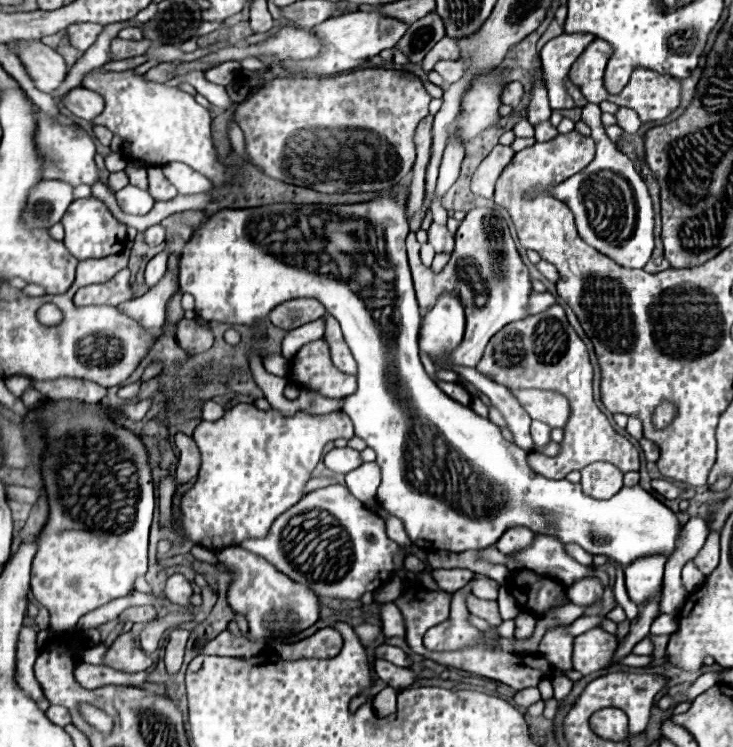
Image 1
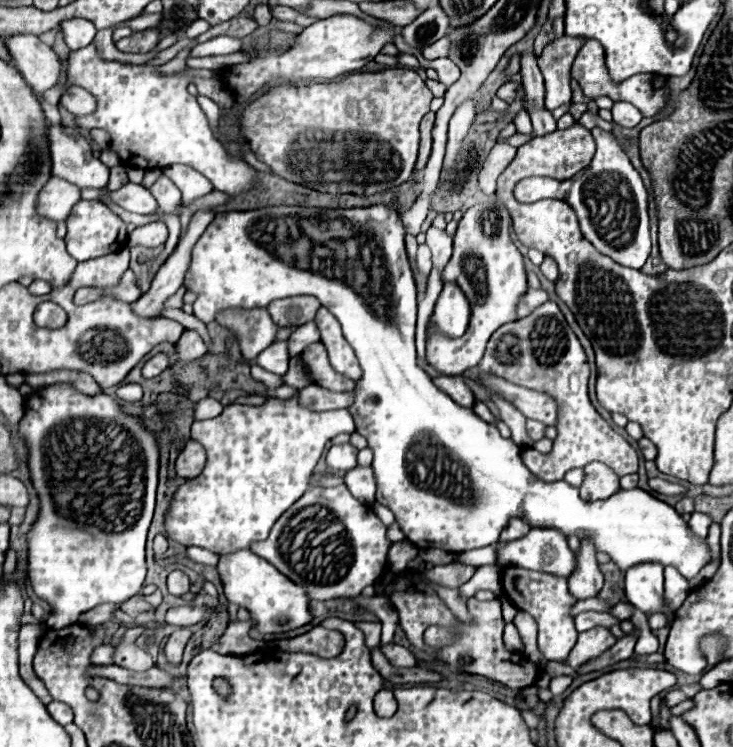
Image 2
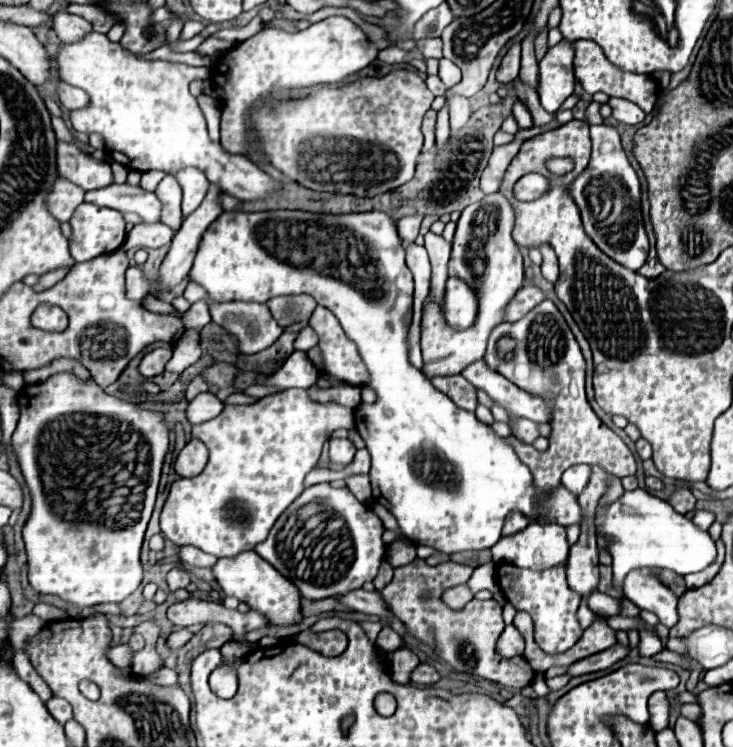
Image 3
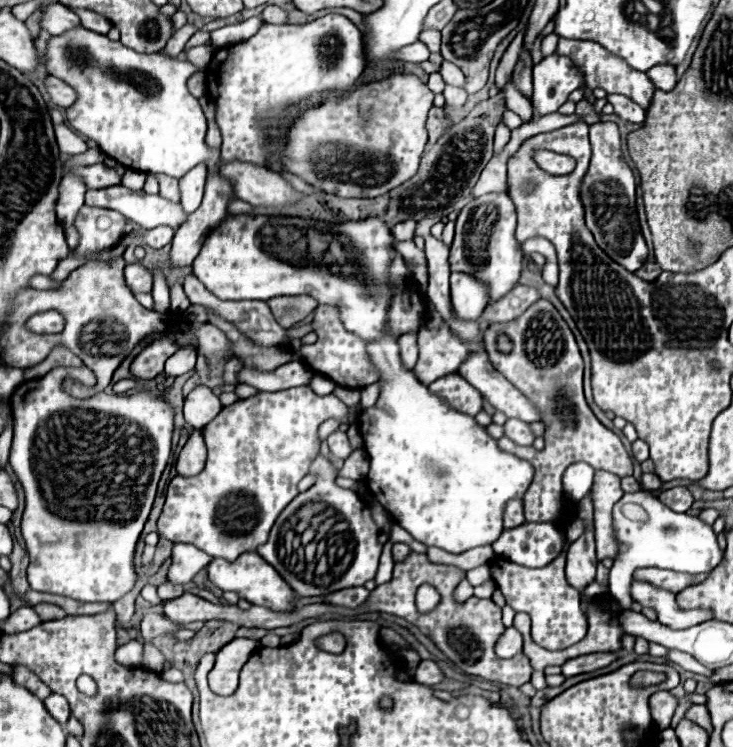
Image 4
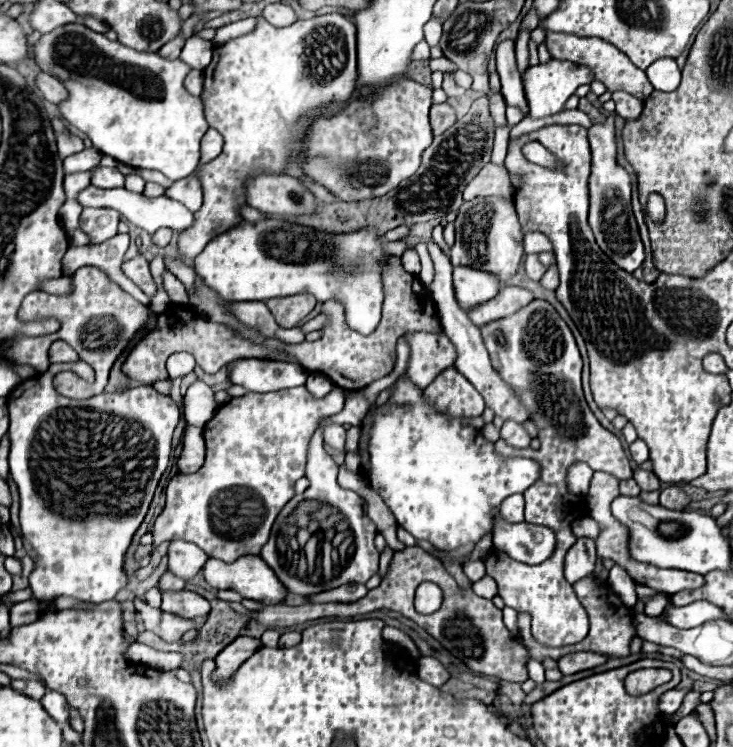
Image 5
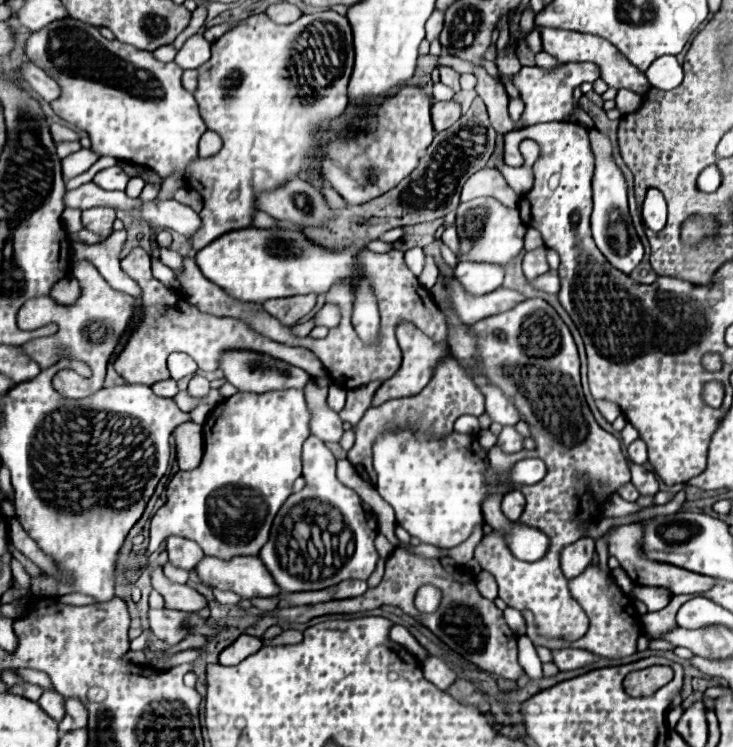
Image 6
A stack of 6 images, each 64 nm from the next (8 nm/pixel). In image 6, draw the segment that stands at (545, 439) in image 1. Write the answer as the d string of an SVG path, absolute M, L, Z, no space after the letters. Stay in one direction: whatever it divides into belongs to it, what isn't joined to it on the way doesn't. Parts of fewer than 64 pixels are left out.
M516 426L510 428L502 428L502 432L498 434L498 444L506 450L506 452L520 452L524 448L524 436L520 436L516 432Z

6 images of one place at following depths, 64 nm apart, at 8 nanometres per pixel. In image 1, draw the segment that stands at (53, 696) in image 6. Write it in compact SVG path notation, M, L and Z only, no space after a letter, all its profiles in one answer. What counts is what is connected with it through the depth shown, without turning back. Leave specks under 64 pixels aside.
M50 706L50 708L46 710L46 716L48 716L50 722L54 722L54 724L58 724L58 726L70 724L70 714L68 714L68 710L66 710L64 706Z

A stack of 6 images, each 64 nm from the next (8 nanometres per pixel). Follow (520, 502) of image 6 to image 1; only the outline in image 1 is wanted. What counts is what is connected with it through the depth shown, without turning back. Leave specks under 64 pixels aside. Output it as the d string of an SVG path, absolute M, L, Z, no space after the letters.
M518 526L518 528L506 530L506 534L496 542L496 548L502 554L512 554L512 552L518 552L520 548L528 548L532 540L534 540L534 532Z

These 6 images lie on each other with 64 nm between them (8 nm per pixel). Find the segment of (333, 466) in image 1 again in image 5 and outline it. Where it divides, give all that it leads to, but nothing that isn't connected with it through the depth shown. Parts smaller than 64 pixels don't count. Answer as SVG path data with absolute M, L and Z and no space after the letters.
M330 424L324 428L324 442L334 446L336 450L344 452L344 444L346 444L346 430L338 424Z

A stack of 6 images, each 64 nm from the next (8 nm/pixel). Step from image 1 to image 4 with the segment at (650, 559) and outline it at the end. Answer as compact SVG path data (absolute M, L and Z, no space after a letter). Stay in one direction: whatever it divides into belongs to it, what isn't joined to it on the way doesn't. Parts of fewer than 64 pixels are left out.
M632 580L630 596L644 608L654 608L658 614L658 622L674 630L684 630L712 618L708 610L690 610L690 612L680 610L674 592L666 592L664 588L654 588L644 580Z

